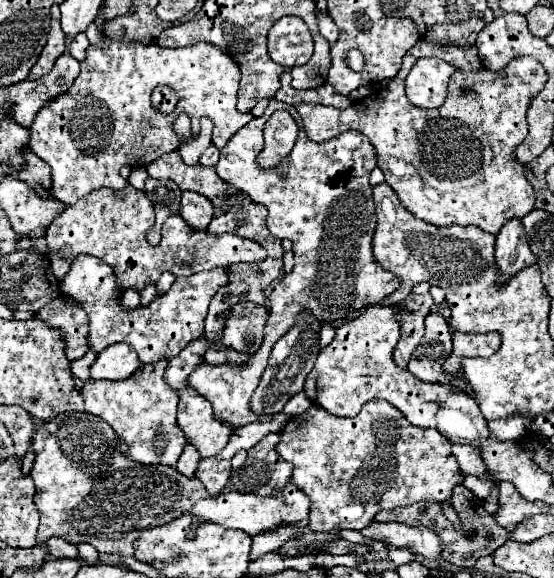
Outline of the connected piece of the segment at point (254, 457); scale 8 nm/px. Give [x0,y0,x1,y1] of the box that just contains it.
[232,433,292,495]

